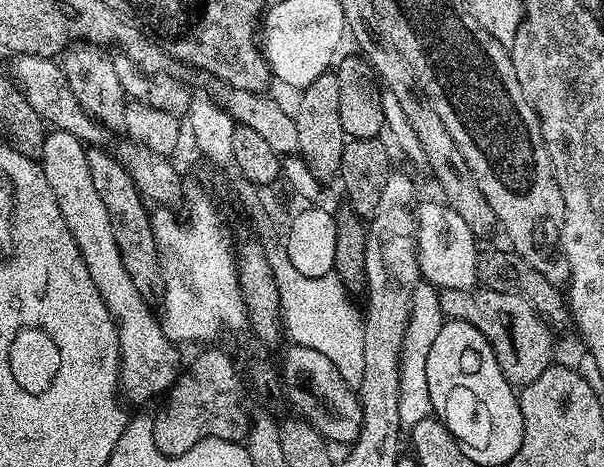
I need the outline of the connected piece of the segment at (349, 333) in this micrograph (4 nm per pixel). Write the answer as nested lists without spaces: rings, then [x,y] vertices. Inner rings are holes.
[[[270,241],[261,248],[267,257],[279,289],[279,307],[284,333],[296,345],[312,347],[332,361],[332,367],[340,373],[340,379],[356,387],[364,375],[364,324],[363,314],[354,306],[355,298],[333,272],[322,278],[309,278],[297,273],[288,257],[282,257],[282,249]]]

